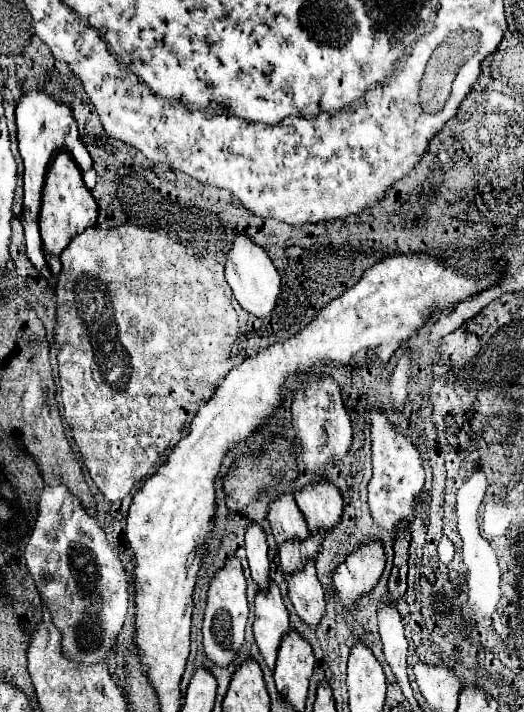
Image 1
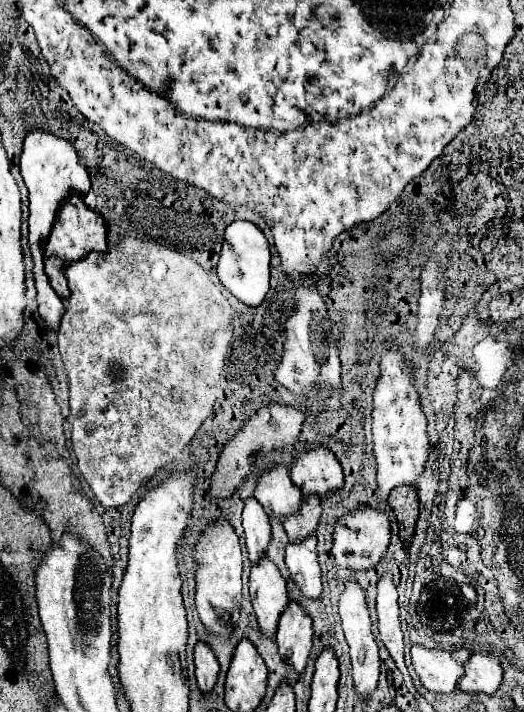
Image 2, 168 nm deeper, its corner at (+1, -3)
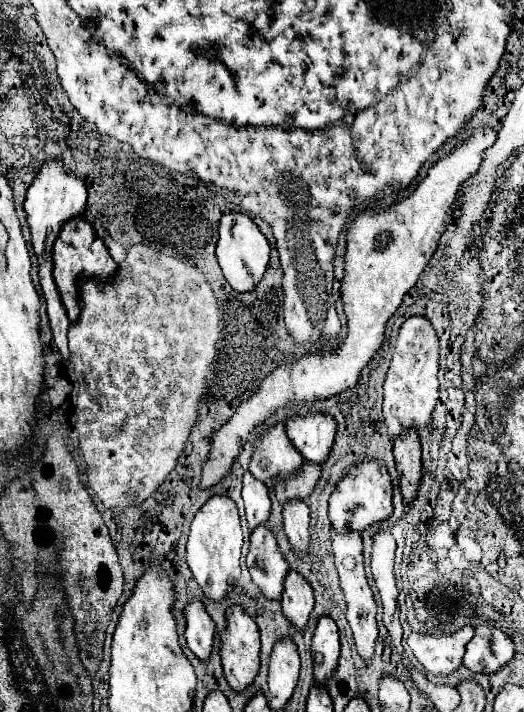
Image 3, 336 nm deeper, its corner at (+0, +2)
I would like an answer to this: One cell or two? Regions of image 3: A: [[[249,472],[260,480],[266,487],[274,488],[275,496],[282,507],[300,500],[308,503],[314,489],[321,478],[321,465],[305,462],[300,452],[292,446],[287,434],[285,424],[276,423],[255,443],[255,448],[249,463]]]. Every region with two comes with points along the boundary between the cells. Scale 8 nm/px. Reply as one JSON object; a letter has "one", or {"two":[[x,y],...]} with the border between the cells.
{"A":{"two":[[304,460],[296,473],[286,479],[282,479],[274,488]]}}

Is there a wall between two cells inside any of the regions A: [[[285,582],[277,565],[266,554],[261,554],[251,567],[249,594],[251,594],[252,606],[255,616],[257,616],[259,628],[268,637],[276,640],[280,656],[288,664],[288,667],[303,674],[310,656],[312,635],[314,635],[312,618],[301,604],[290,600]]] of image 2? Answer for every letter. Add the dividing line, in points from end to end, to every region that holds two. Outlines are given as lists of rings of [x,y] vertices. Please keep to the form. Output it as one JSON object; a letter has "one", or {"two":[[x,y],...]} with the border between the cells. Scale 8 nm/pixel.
{"A":{"two":[[290,600],[276,622],[275,638]]}}

